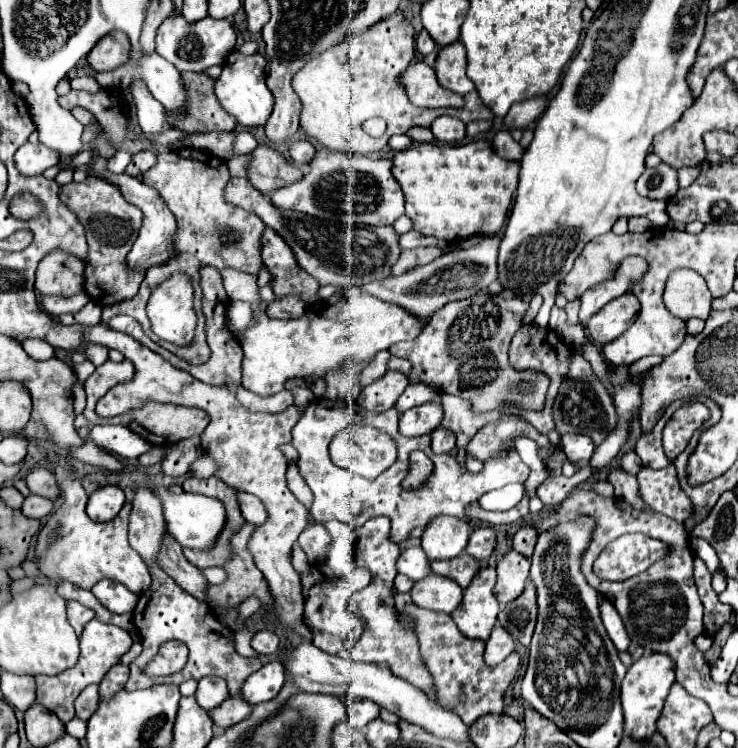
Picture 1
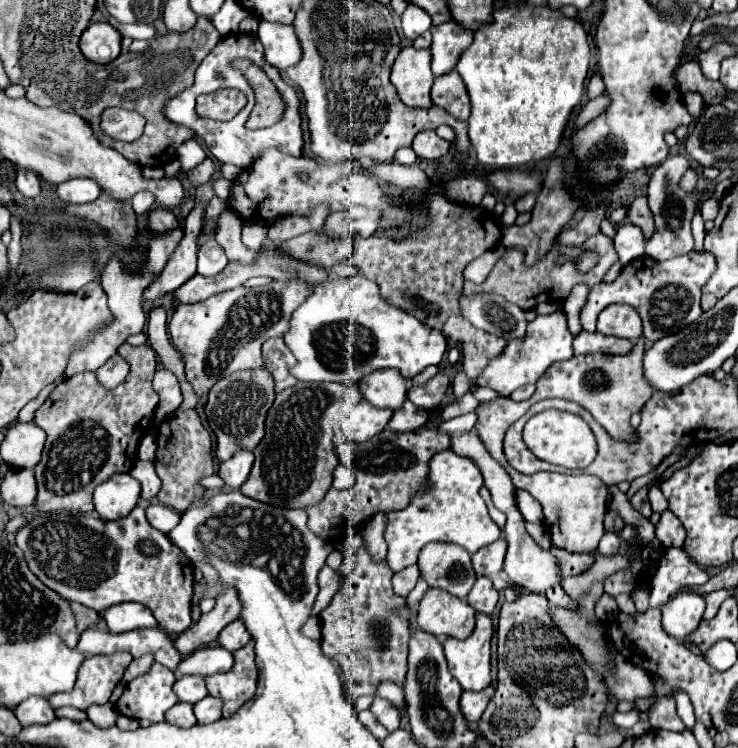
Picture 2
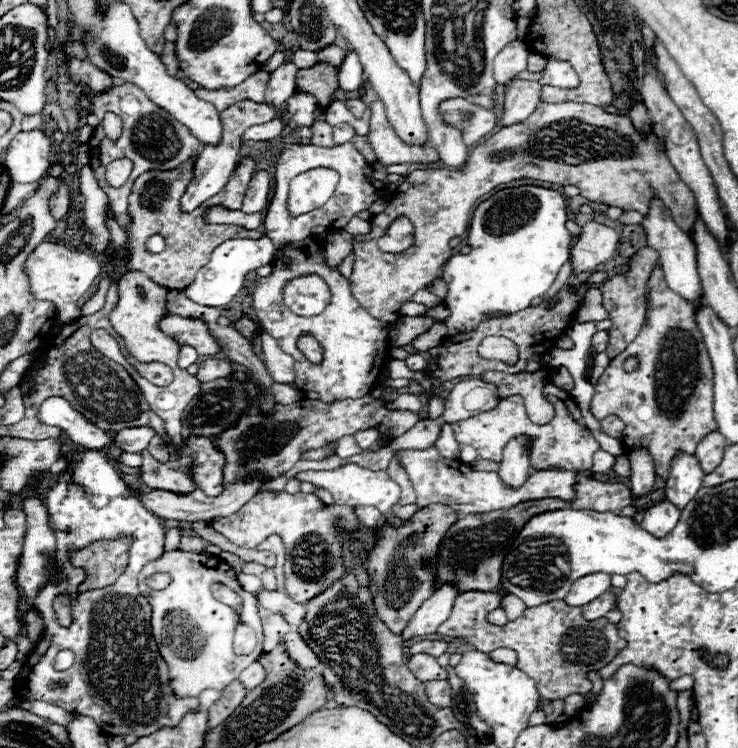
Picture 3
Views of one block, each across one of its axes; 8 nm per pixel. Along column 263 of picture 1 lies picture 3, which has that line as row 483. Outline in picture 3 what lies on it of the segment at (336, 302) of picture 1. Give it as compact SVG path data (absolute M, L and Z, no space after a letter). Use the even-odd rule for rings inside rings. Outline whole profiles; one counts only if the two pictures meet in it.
M346 464L346 466L338 468L338 470L320 470L320 472L316 472L316 470L306 470L306 472L298 472L298 474L294 476L294 480L310 482L310 484L314 484L314 486L322 486L324 490L328 490L328 492L332 494L334 502L338 502L338 504L374 506L374 508L378 508L378 510L384 514L384 518L386 518L388 522L396 522L396 524L400 522L398 518L394 518L394 516L390 514L390 508L392 508L392 506L398 502L398 498L400 498L400 488L398 488L398 484L394 484L394 480L390 480L390 476L388 476L384 470L374 472L374 470L362 468L362 466L358 466L358 464Z

